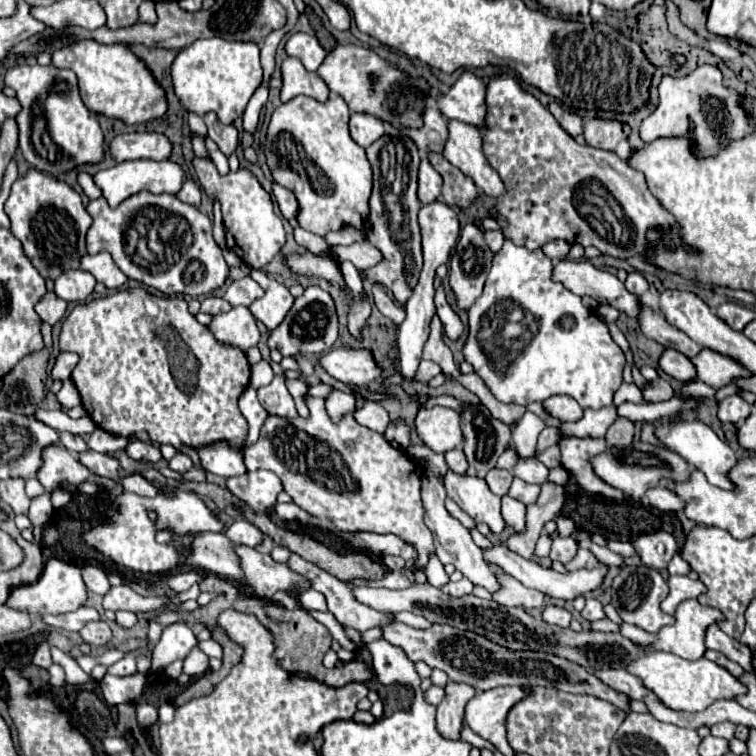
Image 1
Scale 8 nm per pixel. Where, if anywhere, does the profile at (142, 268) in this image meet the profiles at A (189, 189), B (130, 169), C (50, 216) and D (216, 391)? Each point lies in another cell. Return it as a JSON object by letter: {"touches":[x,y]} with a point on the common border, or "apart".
{"A":{"touches":[184,201]},"B":{"touches":[135,194]},"C":{"touches":[88,227]},"D":{"touches":[174,295]}}

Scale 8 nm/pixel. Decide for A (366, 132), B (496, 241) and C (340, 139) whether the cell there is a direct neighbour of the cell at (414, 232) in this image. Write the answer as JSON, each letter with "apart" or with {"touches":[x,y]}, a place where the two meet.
{"A":{"touches":[376,140]},"B":"apart","C":{"touches":[371,187]}}

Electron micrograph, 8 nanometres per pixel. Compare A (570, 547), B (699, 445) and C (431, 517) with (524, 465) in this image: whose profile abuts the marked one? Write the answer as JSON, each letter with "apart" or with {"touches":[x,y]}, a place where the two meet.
{"A":"apart","B":"apart","C":"apart"}

